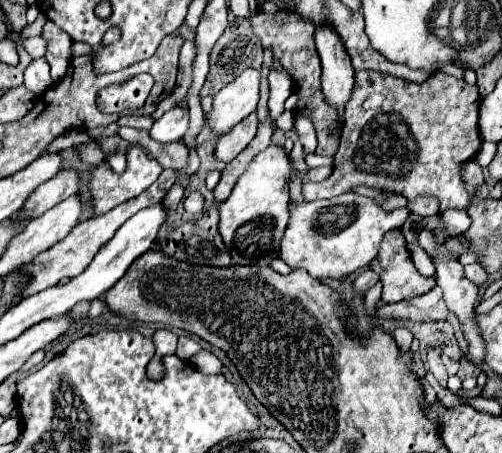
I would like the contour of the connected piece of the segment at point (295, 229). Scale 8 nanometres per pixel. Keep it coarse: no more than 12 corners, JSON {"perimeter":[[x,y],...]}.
{"perimeter":[[345,193],[291,207],[281,259],[345,279],[407,209]]}

